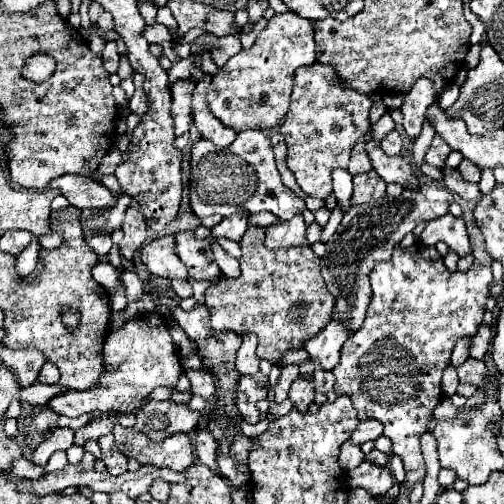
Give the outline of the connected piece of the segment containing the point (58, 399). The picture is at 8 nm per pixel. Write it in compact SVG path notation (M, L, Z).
M66 390L64 394L54 396L54 398L48 402L48 406L50 406L54 412L58 412L58 414L68 416L68 390Z

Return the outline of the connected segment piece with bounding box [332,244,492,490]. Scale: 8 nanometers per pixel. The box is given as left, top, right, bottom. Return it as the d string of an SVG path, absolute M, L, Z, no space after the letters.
M416 244L412 250L406 250L398 246L392 252L392 260L376 264L370 272L370 284L372 300L368 306L368 316L364 318L362 328L354 332L340 350L340 364L332 370L336 376L334 390L350 396L360 420L374 418L382 422L384 436L392 440L394 454L402 458L406 470L404 486L412 490L424 480L426 474L420 436L428 430L428 420L434 414L436 404L444 398L440 390L442 368L450 362L450 354L458 338L474 336L482 324L486 300L490 298L492 270L486 266L472 266L468 272L450 274L436 248Z

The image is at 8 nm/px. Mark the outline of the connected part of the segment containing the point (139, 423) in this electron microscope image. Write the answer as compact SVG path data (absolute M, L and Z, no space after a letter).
M172 398L148 400L142 408L136 410L134 428L156 442L162 442L172 434L192 432L200 416L202 414L196 410L190 410L188 404L178 404Z

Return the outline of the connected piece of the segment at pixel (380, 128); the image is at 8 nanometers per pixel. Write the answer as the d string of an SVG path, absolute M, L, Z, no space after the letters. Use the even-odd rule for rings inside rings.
M384 114L382 118L380 118L380 122L372 128L372 134L374 134L374 140L376 142L380 142L388 132L392 132L394 130L394 120L390 118L390 114Z

